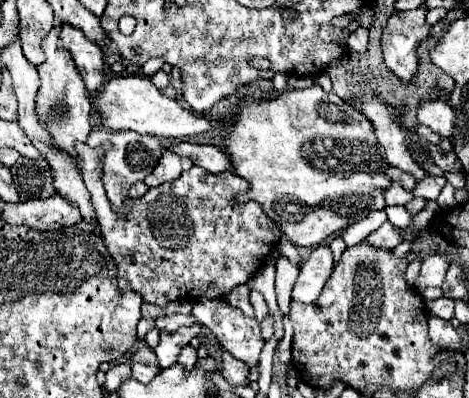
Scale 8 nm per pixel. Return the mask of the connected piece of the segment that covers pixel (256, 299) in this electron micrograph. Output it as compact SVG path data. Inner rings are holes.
M251 292L251 304L253 304L253 310L255 310L255 318L261 322L265 316L267 316L267 304L265 304L265 298L261 292Z

